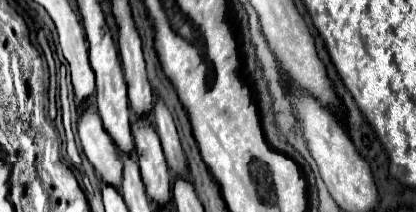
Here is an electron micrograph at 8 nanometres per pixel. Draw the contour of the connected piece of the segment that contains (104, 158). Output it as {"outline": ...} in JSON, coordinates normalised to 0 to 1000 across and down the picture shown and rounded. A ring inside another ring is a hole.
{"outline":[[[207,486],[188,571],[188,637],[212,759],[226,778],[245,863],[288,892],[293,863],[293,750],[288,712],[255,627],[245,561],[221,486]]]}

